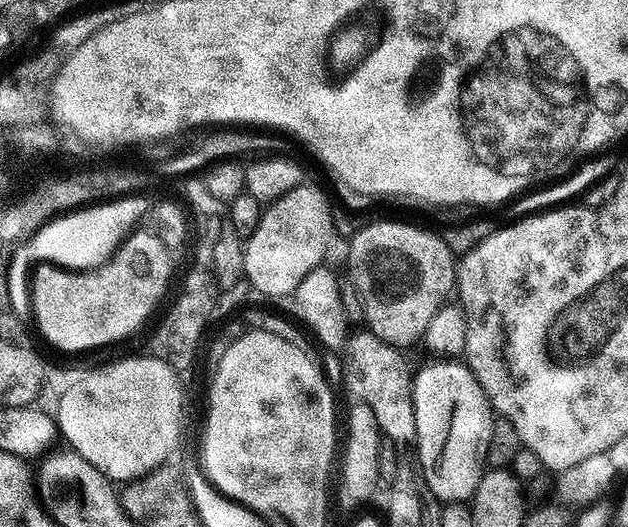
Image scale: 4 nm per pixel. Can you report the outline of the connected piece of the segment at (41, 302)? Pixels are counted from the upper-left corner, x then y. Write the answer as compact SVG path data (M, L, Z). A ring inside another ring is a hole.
M138 235L138 239L130 239L130 243L126 243L122 255L118 255L118 259L110 263L110 267L102 267L102 271L95 275L69 275L64 267L57 267L54 271L50 271L50 267L42 267L42 271L32 271L32 319L38 322L43 337L59 352L64 353L68 347L86 347L86 343L102 343L102 339L115 339L117 335L122 335L122 331L130 331L130 327L134 327L134 323L138 323L142 315L152 313L152 305L154 299L158 299L158 291L162 291L162 283L166 283L166 255L162 255L162 247L158 247L158 242L150 239L150 235Z

